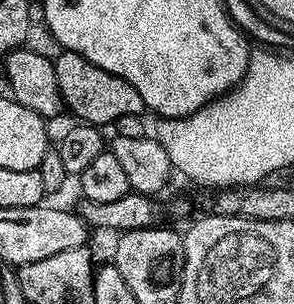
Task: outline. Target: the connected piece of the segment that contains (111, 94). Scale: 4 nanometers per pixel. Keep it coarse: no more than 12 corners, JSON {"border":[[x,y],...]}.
{"border":[[80,53],[52,59],[65,110],[112,125],[147,110],[128,81]]}

